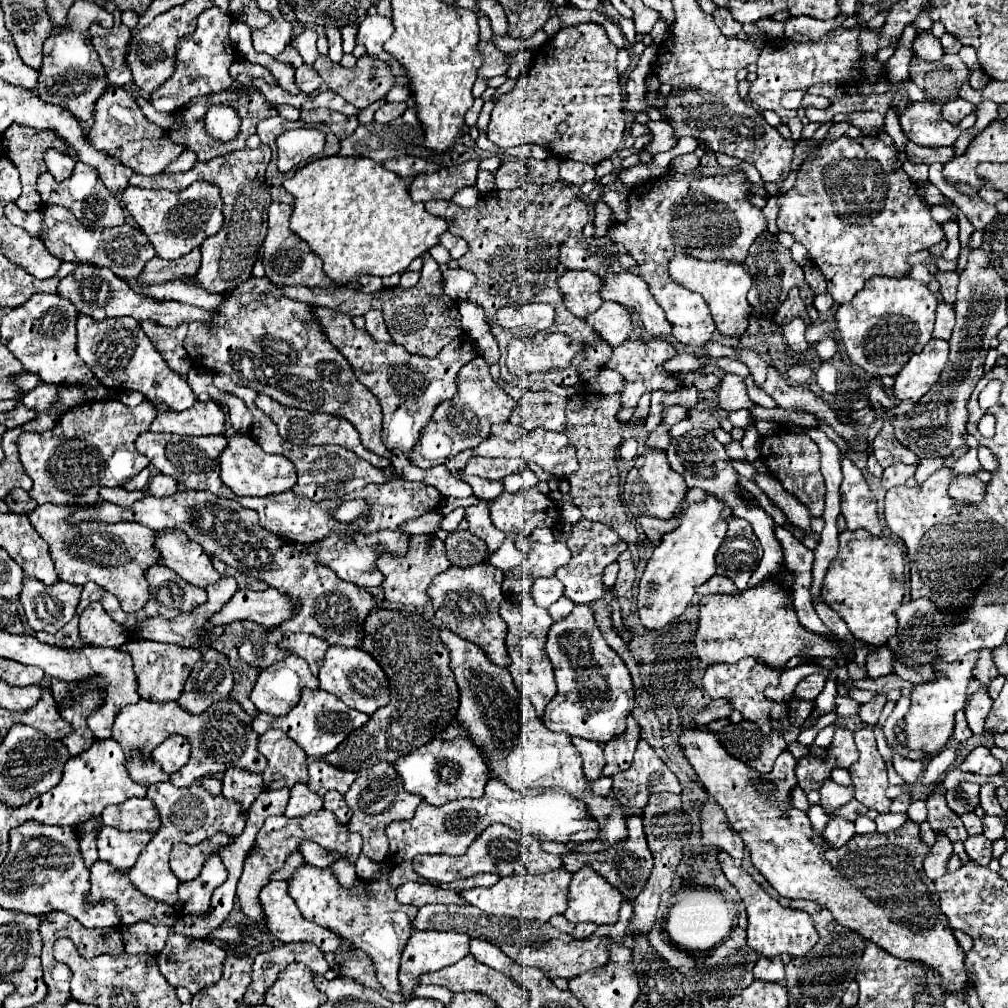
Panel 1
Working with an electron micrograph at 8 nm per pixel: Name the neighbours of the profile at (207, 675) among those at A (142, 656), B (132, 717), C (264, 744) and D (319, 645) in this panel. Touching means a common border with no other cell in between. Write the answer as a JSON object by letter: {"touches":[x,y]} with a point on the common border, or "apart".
{"A":{"touches":[189,674]},"B":{"touches":[202,711]},"C":"apart","D":"apart"}

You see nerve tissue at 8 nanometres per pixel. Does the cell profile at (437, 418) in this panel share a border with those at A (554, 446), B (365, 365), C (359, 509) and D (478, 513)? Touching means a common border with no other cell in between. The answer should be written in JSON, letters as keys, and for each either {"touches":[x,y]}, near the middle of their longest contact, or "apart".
{"A":{"touches":[467,449]},"B":{"touches":[441,402]},"C":"apart","D":"apart"}

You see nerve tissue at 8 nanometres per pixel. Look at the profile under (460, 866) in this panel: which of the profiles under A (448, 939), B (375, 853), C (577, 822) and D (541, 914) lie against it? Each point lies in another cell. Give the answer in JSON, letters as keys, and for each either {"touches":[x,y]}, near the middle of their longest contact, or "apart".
{"A":"apart","B":"apart","C":{"touches":[476,837]},"D":{"touches":[531,873]}}

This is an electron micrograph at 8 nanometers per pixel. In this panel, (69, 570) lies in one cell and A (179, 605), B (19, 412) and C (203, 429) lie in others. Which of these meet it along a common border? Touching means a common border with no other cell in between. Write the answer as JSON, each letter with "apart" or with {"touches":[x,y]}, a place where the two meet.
{"A":{"touches":[148,591]},"B":"apart","C":"apart"}

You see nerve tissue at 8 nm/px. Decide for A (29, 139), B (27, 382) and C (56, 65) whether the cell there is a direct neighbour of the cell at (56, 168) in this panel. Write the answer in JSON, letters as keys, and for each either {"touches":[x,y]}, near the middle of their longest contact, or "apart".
{"A":{"touches":[43,158]},"B":"apart","C":"apart"}

